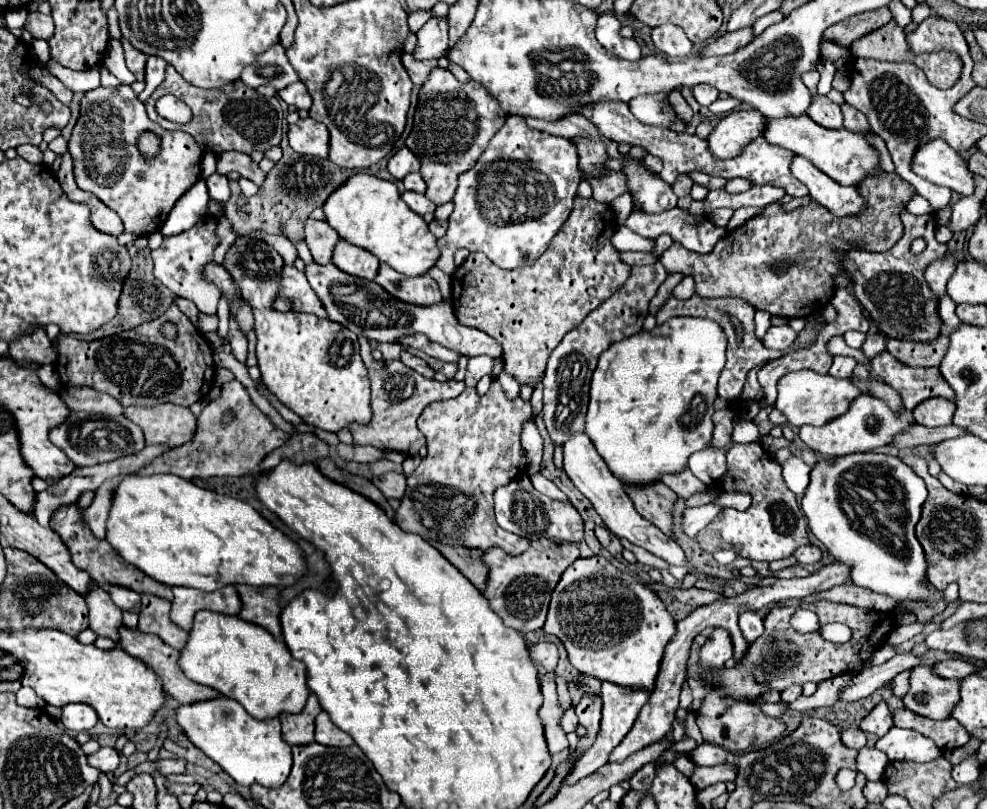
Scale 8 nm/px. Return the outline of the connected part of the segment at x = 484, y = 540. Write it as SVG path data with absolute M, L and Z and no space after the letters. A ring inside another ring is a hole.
M494 381L488 389L488 393L484 397L476 395L476 389L464 389L462 395L458 395L456 399L448 399L448 401L438 401L428 405L422 415L418 417L418 429L422 431L422 435L428 441L428 455L422 459L422 463L418 465L418 469L408 477L408 487L406 493L402 497L400 509L396 511L396 523L400 529L408 531L408 533L416 533L420 537L424 537L426 541L438 541L442 545L462 545L468 549L488 549L488 547L500 547L504 549L508 555L520 555L530 547L530 541L526 537L518 537L514 533L508 533L504 529L500 529L500 525L496 525L496 517L494 517L494 491L500 485L508 485L524 467L524 453L520 447L520 427L526 419L532 419L532 409L530 403L518 399L508 399L504 395L504 391L500 389L498 381ZM420 485L444 485L444 487L454 487L464 495L474 497L476 501L468 501L468 505L464 505L466 515L462 517L462 509L460 509L460 521L454 521L458 527L458 533L454 531L430 531L430 507L428 511L420 511L418 503L416 503L416 489Z

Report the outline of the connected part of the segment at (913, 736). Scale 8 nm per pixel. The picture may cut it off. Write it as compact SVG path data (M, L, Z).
M892 727L882 739L878 739L876 749L884 751L890 761L926 763L942 755L942 751L936 747L934 741L928 741L928 737L916 731L900 727Z

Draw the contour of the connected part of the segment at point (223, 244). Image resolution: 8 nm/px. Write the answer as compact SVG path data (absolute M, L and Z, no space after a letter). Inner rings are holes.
M222 216L218 220L218 226L216 231L217 236L220 238L220 243L214 249L214 261L222 265L224 261L224 253L236 242L239 235L234 231L234 228L230 222Z

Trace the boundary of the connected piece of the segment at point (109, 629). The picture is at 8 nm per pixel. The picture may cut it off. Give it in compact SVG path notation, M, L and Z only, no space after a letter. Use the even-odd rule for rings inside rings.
M90 583L88 593L84 595L86 605L90 609L88 617L90 617L90 629L98 635L110 637L114 641L118 641L118 627L122 625L122 611L120 607L116 607L110 599L110 595L96 583Z

